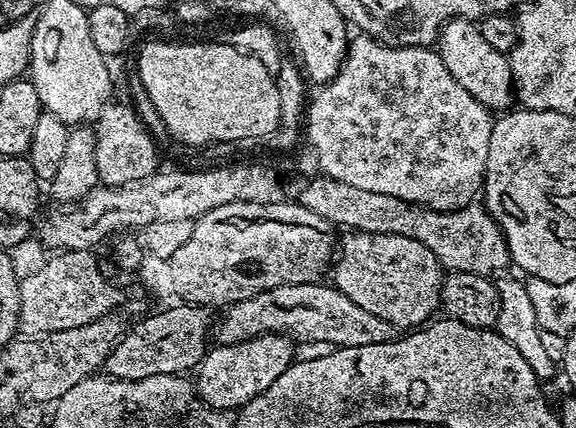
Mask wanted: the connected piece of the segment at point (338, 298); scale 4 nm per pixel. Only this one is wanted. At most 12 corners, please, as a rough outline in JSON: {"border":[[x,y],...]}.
{"border":[[329,283],[226,305],[217,345],[268,333],[321,347],[391,343],[397,326]]}

